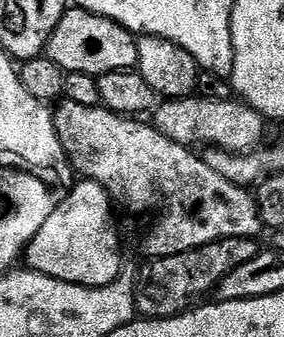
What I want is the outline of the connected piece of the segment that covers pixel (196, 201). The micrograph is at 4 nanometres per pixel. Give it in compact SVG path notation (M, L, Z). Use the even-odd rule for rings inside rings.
M58 102L53 110L55 132L74 171L82 179L98 182L118 207L133 214L153 214L153 227L145 238L146 259L191 252L228 238L256 239L263 230L256 197L219 176L200 153L163 136L148 121L116 114L102 105Z

